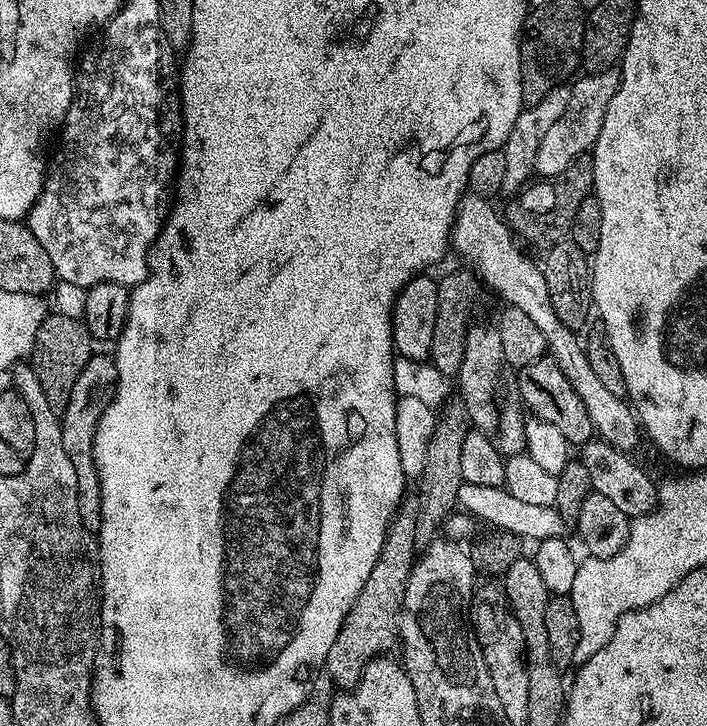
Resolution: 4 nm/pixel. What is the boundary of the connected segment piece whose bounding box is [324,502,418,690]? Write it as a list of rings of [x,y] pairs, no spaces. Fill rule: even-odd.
[[[404,502],[397,508],[378,554],[378,562],[374,562],[370,578],[366,578],[366,586],[362,586],[362,594],[358,594],[354,600],[350,614],[346,614],[342,622],[342,630],[338,630],[334,646],[330,646],[330,654],[324,659],[324,668],[336,679],[337,689],[352,689],[363,678],[369,662],[385,655],[389,651],[388,647],[397,643],[398,617],[400,609],[404,607],[404,583],[408,581],[418,555],[415,516],[415,503]]]

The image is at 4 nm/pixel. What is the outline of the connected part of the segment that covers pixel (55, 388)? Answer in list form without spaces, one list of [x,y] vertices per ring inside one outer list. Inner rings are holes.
[[[56,310],[48,314],[38,327],[30,364],[36,369],[38,382],[42,382],[42,394],[46,394],[46,402],[50,402],[50,406],[57,414],[63,412],[66,402],[70,402],[70,390],[74,390],[74,382],[78,382],[78,374],[82,374],[86,362],[90,362],[94,354],[92,347],[94,341],[83,319],[64,317]]]

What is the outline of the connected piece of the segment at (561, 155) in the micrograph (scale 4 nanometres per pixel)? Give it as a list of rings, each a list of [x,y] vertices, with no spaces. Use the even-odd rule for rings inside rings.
[[[607,68],[604,72],[589,72],[581,77],[577,84],[573,83],[570,87],[570,102],[566,102],[562,118],[558,118],[554,126],[550,126],[538,145],[534,169],[537,177],[560,176],[576,158],[591,153],[592,147],[596,145],[596,139],[602,130],[602,118],[606,118],[606,106],[610,106],[610,98],[614,98],[614,90],[618,90],[620,74],[616,68]]]

